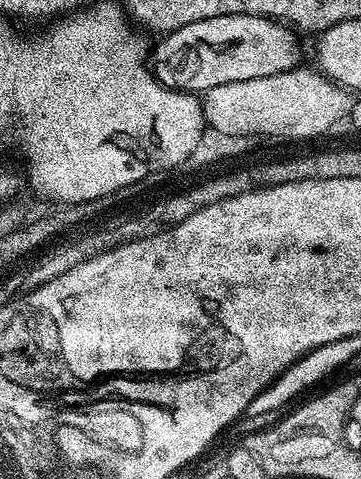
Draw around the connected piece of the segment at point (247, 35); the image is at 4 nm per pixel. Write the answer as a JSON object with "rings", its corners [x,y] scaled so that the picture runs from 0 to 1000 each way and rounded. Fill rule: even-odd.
{"rings":[[[609,33],[607,38],[562,38],[551,46],[529,46],[529,54],[507,54],[482,67],[454,69],[446,84],[418,109],[418,140],[435,169],[476,192],[529,192],[565,196],[582,184],[618,180],[620,173],[681,169],[690,163],[731,163],[740,157],[784,154],[837,132],[834,92],[823,86],[825,69],[803,52],[742,33]]]}

